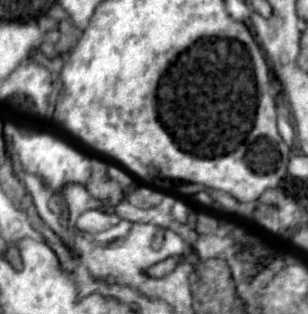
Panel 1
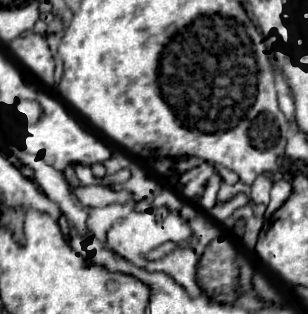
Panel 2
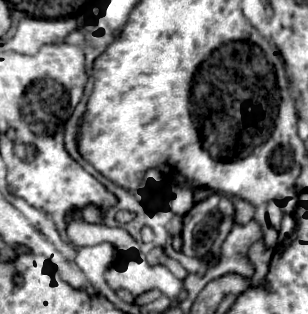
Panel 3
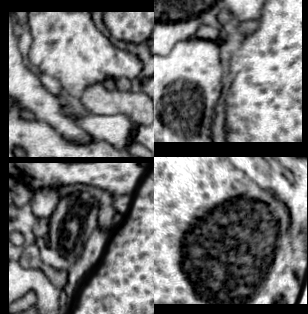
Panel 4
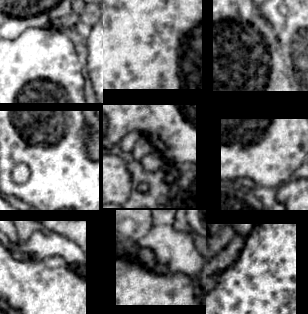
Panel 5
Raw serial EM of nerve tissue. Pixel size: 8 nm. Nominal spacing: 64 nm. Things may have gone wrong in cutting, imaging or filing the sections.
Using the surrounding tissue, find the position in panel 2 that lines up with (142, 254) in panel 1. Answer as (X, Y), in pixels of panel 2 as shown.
(143, 238)

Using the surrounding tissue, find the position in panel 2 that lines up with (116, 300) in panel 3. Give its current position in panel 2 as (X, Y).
(126, 257)

